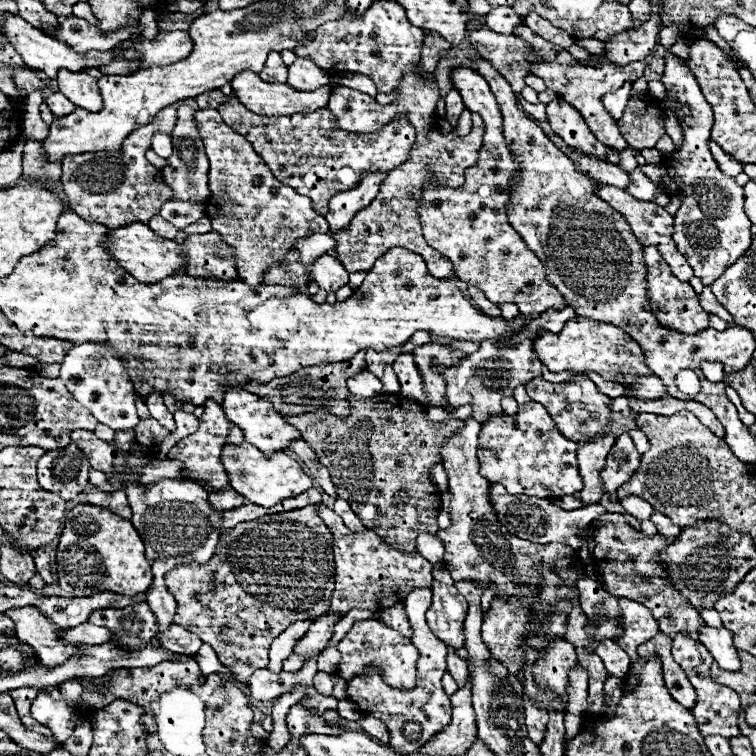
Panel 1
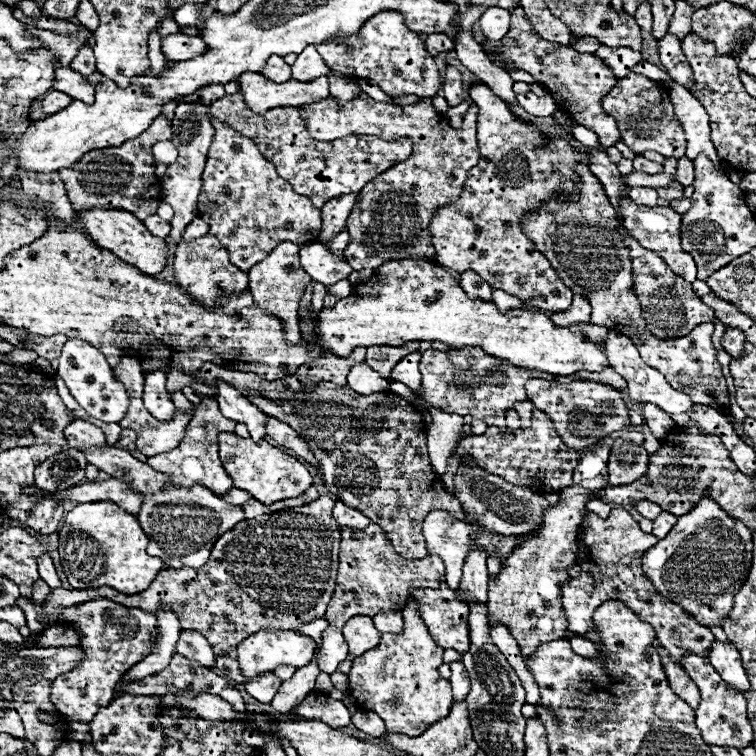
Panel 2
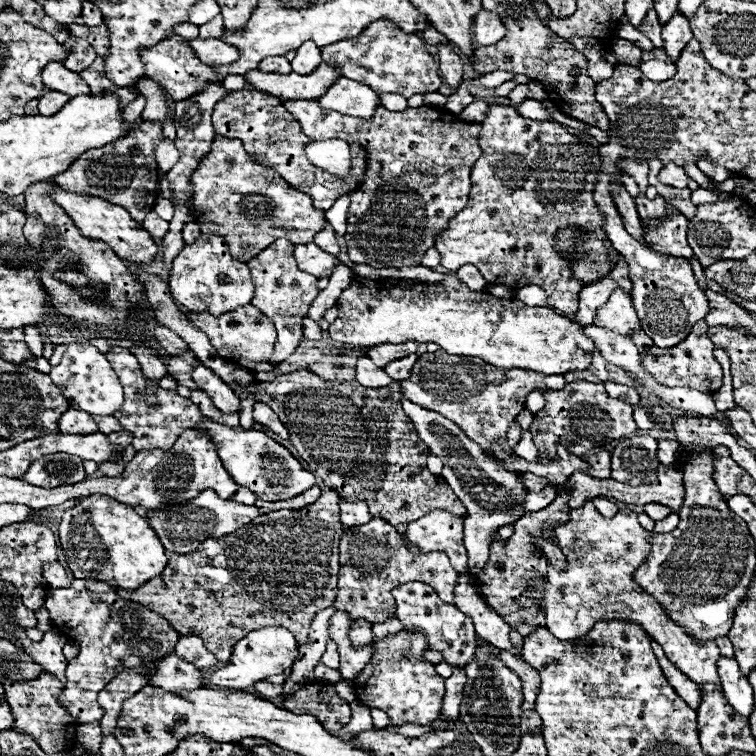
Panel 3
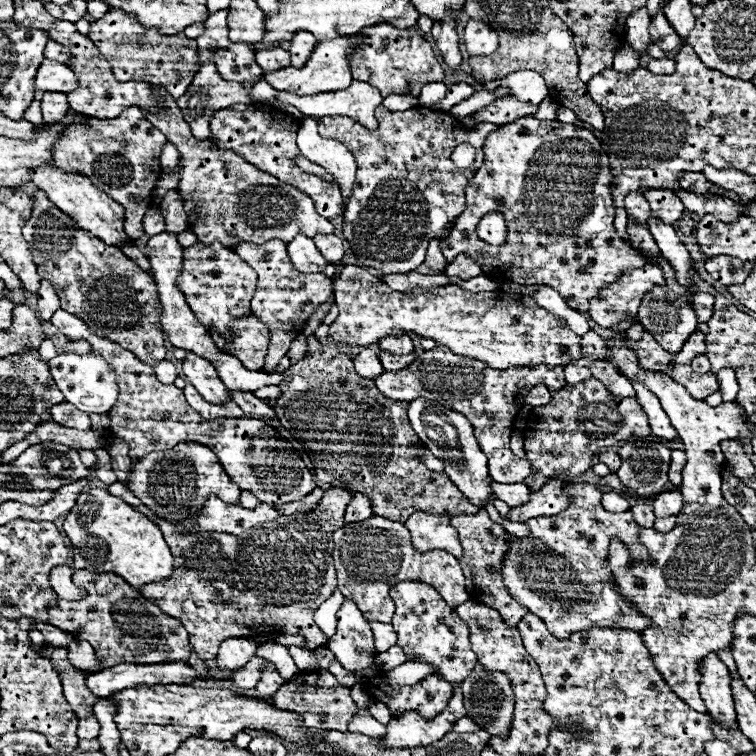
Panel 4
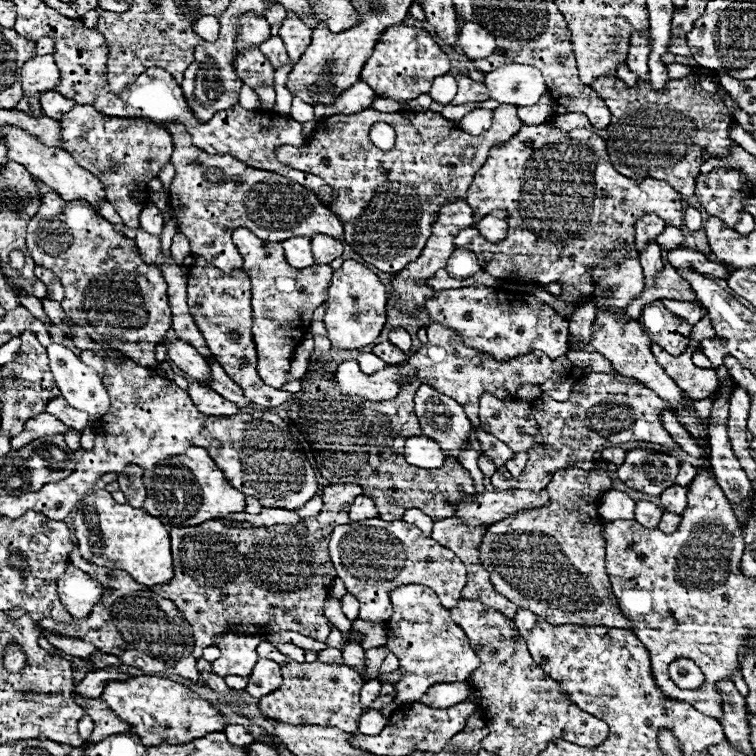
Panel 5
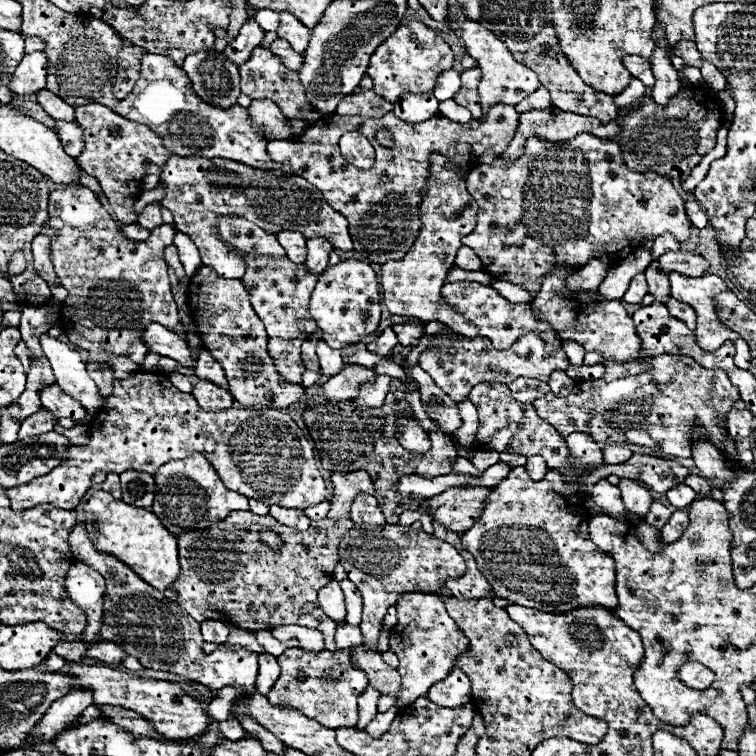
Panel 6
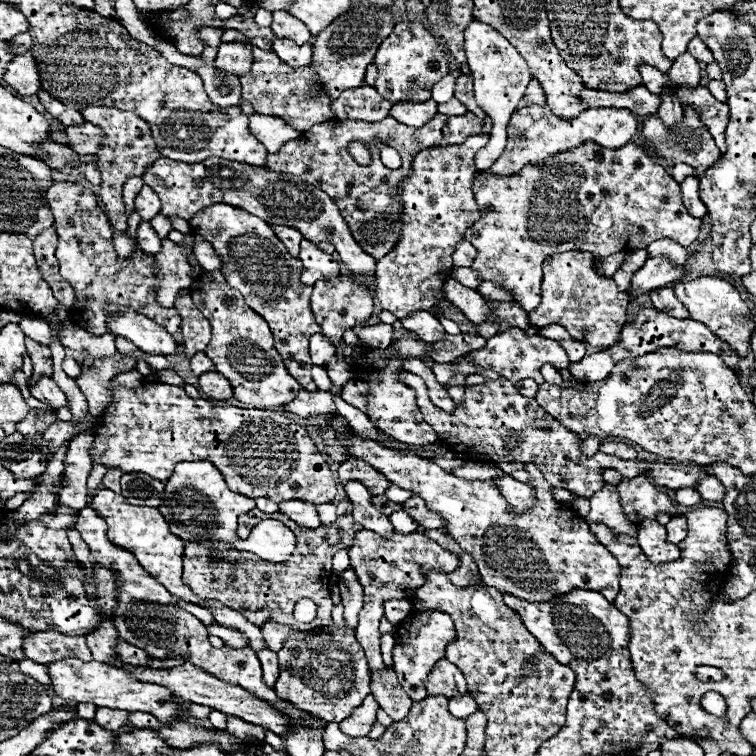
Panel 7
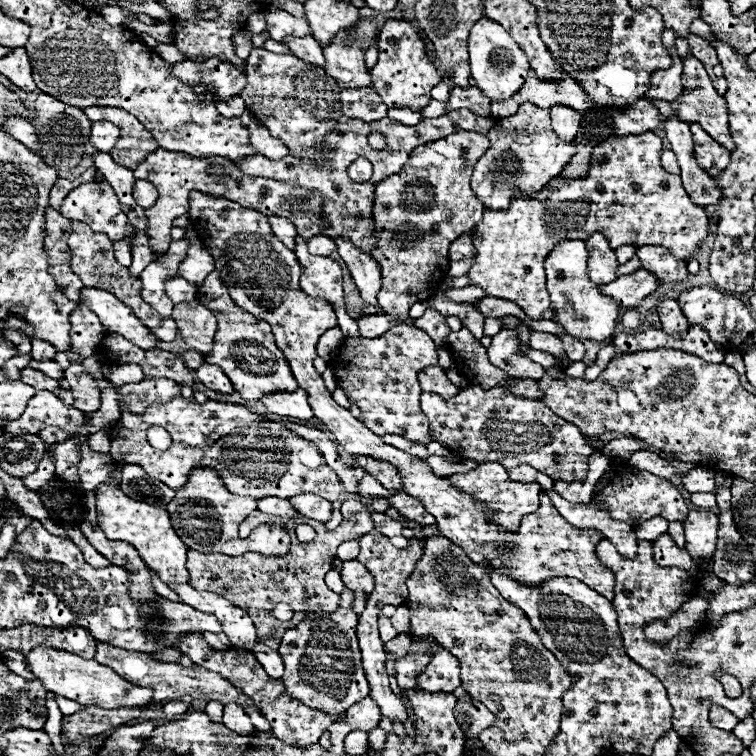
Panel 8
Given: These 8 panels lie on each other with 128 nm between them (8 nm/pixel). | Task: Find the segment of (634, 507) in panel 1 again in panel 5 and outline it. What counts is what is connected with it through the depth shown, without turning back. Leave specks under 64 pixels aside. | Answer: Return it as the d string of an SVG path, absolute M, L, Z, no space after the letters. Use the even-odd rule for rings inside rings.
M674 484L674 486L666 488L666 492L662 492L660 500L662 500L662 508L664 508L666 512L682 514L684 508L686 508L686 488Z

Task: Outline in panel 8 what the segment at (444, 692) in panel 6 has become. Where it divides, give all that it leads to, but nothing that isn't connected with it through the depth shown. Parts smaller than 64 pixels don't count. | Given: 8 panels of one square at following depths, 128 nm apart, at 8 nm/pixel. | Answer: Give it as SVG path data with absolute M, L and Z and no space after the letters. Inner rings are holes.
M440 646L418 682L426 692L452 692L462 684L458 658Z

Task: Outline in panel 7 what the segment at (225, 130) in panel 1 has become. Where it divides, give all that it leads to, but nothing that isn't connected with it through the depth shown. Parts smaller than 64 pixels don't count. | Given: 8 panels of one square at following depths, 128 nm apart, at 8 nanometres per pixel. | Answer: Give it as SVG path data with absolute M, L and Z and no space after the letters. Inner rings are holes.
M162 156L148 168L142 180L160 196L160 214L176 214L184 220L192 220L198 212L202 212L202 208L208 208L210 204L230 204L258 216L260 220L266 220L270 226L294 226L306 240L314 244L330 242L336 246L336 252L340 254L342 262L348 264L350 272L364 276L366 282L370 282L374 276L376 260L366 254L352 238L338 206L320 188L306 184L306 180L298 176L270 172L268 168L250 168L250 164L238 164L222 158L186 164ZM203 238L195 239L193 252L202 266L204 272L216 272L222 268L222 260L220 256L214 252L212 246L206 246L206 240Z

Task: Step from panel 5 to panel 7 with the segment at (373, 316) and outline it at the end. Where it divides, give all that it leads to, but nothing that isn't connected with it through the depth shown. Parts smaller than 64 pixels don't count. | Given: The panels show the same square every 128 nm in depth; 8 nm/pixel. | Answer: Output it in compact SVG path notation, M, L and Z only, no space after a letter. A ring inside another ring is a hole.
M340 274L334 280L318 280L318 284L314 284L314 292L310 296L310 308L312 308L314 316L318 316L318 324L322 324L320 334L326 336L326 340L330 340L334 346L338 346L342 342L346 330L352 330L358 324L362 324L374 316L372 290L358 276Z

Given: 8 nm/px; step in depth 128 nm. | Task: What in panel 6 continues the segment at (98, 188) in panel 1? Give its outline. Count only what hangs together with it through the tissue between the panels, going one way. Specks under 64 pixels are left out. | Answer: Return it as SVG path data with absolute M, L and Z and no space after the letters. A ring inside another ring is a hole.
M96 102L78 106L74 122L86 128L86 148L82 150L82 156L76 158L76 162L86 174L94 176L100 182L102 192L106 194L118 222L134 224L136 222L134 202L138 200L140 184L128 186L128 182L142 182L148 174L160 174L166 160L172 154L162 146L160 136L152 132L148 126L126 120L120 114ZM108 168L114 168L114 170L108 170Z

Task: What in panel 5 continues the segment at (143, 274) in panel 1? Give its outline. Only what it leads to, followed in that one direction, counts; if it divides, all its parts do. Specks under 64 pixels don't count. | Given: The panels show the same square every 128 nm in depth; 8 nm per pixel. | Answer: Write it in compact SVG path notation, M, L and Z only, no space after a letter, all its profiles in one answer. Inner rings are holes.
M8 126L4 140L8 144L8 158L22 164L24 168L28 168L36 180L44 182L48 188L58 192L62 196L62 200L86 200L96 212L100 210L100 204L106 200L102 182L94 174L90 174L88 170L78 166L76 160L68 152L64 152L60 148L44 146L34 136L30 136L28 132L14 128L14 126Z

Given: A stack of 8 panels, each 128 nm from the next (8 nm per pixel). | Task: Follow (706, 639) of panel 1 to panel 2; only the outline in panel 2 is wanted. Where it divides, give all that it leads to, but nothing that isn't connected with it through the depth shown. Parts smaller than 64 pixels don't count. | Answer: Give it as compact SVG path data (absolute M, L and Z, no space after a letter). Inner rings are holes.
M716 640L710 648L708 658L710 658L710 664L716 668L716 672L722 676L722 680L736 686L742 694L750 688L748 676L742 668L742 660L740 660L740 654L734 648L734 644Z

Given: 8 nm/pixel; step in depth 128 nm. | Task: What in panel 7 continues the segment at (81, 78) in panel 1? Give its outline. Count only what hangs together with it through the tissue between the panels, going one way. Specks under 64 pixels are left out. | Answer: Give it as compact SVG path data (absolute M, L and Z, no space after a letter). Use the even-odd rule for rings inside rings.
M32 52L14 56L14 60L6 68L4 82L22 96L32 96L40 90L40 74Z

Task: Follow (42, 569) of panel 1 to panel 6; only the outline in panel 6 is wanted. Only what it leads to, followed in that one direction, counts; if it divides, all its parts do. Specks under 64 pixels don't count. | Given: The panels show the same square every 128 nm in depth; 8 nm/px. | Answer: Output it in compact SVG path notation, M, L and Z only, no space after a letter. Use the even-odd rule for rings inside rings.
M76 562L70 566L66 580L64 580L64 590L86 612L86 628L82 636L86 640L94 640L98 630L102 628L102 598L106 592L104 578L92 570L90 566Z

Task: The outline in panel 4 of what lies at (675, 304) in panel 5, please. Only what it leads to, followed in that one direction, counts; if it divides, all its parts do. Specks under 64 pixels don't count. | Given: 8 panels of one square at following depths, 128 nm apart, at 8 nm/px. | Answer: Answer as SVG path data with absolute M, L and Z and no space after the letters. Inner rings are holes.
M700 292L700 294L694 296L692 306L696 310L698 322L708 322L710 316L712 316L712 308L714 308L714 296L710 296L706 292Z

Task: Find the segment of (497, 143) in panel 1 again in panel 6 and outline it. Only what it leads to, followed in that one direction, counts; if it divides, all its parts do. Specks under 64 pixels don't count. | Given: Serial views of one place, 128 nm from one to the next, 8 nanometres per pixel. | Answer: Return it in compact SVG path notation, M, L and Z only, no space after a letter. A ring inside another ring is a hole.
M530 136L530 140L526 140L526 148L520 156L520 160L516 162L508 162L508 160L502 160L502 158L496 158L492 160L490 164L480 164L476 170L472 170L466 178L466 186L468 186L468 192L474 196L476 204L478 204L478 222L476 222L476 228L462 238L462 244L464 246L470 246L482 260L482 270L486 270L490 276L494 276L496 280L508 280L508 282L514 282L518 286L524 286L528 292L538 292L538 288L542 286L542 280L548 272L552 272L556 266L562 266L562 264L578 264L578 268L584 268L590 260L602 260L602 262L608 262L610 266L618 264L618 260L622 260L622 256L628 256L630 252L636 252L640 242L642 240L648 240L648 238L656 238L660 236L662 232L670 232L676 236L676 240L684 242L690 238L690 232L692 232L692 224L684 212L684 200L682 196L676 192L676 188L672 186L672 182L664 176L658 176L654 172L632 172L626 168L626 164L622 162L622 154L620 154L620 146L612 140L598 140L596 136L576 136L574 140L566 140L562 144L550 144L546 140L538 140L534 136ZM634 276L634 280L630 282L630 288L626 290L622 302L626 304L640 304L640 300L646 296L646 280L642 276Z

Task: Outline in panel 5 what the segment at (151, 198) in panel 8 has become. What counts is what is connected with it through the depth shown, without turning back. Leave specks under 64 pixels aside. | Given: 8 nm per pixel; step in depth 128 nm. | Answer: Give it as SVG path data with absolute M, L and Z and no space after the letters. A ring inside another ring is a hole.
M148 204L144 206L142 214L140 214L140 228L148 234L154 234L158 236L162 232L162 226L164 226L164 220L162 220L162 214L160 210L154 206L154 204Z

